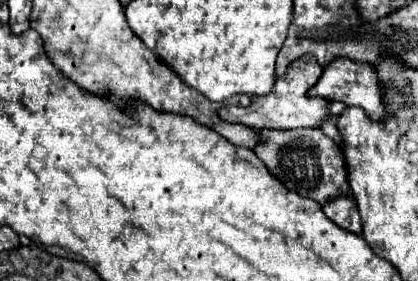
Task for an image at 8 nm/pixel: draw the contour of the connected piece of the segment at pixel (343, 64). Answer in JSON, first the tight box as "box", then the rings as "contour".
{"box":[309,57,385,121],"contour":[[[345,57],[333,59],[327,67],[323,67],[323,75],[311,87],[309,95],[331,99],[331,101],[341,101],[345,105],[361,107],[367,113],[367,117],[373,119],[373,121],[381,121],[385,117],[385,105],[383,105],[383,99],[381,99],[381,93],[379,93],[377,73],[367,63],[355,63],[355,61],[345,59]]]}

